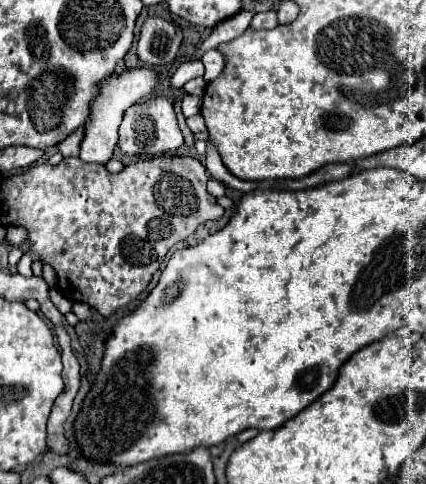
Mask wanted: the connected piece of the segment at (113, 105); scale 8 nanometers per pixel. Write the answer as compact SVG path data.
M134 68L134 70L124 70L120 74L112 74L108 80L102 82L100 86L100 94L94 98L92 106L90 106L90 118L86 124L86 134L80 146L80 158L84 162L98 162L98 164L106 164L112 158L114 146L118 142L118 126L122 122L124 112L138 104L140 98L148 96L154 86L156 86L156 72L154 70L144 70L144 68Z

